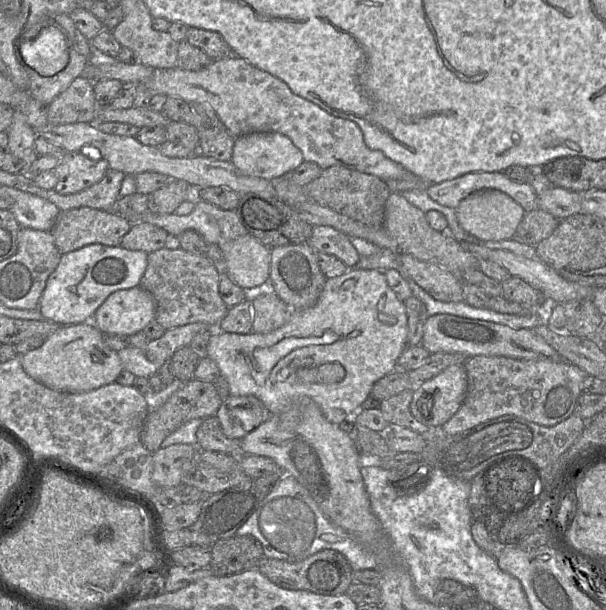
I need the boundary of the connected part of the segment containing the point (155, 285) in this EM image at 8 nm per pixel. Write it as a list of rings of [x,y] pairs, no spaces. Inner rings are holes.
[[[164,247],[148,253],[147,267],[139,287],[153,296],[156,303],[155,320],[166,330],[191,323],[205,323],[216,329],[229,311],[219,294],[221,277],[206,255]]]

